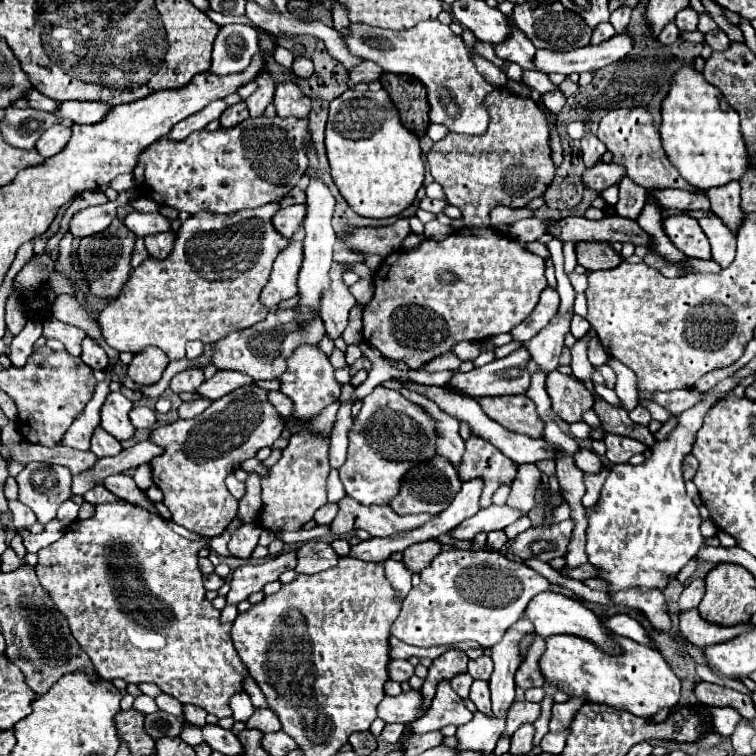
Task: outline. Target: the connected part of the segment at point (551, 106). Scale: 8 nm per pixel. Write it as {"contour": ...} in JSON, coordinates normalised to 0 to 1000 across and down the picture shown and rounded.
{"contour":[[[734,119],[734,122],[729,122],[729,124],[721,124],[716,132],[718,132],[718,138],[721,138],[724,146],[729,146],[731,151],[739,151],[739,148],[745,146],[750,130],[747,130],[747,124],[745,124],[742,119]]]}

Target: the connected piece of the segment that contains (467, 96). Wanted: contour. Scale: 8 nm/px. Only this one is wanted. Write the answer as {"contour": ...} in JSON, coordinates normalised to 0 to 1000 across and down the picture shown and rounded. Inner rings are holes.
{"contour":[[[573,26],[554,29],[541,40],[512,40],[483,34],[480,29],[464,29],[459,45],[448,45],[459,58],[459,66],[478,77],[501,85],[509,95],[544,98],[567,122],[567,159],[591,167],[607,177],[639,177],[647,164],[647,153],[636,140],[642,127],[652,119],[647,108],[631,95],[620,77],[610,48],[602,48],[594,34]]]}

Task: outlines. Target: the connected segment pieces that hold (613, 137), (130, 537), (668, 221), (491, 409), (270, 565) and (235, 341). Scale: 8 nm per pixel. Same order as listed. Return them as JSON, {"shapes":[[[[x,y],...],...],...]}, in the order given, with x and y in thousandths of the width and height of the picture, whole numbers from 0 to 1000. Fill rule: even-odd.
{"shapes":[[[[816,143],[806,146],[795,161],[790,183],[803,193],[811,204],[811,214],[827,220],[827,233],[843,241],[845,246],[861,249],[901,249],[901,251],[922,251],[906,241],[898,228],[885,217],[880,198],[874,196],[872,175],[864,167],[864,156],[853,143]]],[[[128,667],[126,669],[126,680],[115,688],[99,688],[94,696],[89,696],[89,701],[83,704],[83,709],[54,725],[52,728],[52,741],[46,749],[49,765],[54,770],[54,775],[60,778],[60,783],[65,786],[67,796],[75,802],[75,807],[81,807],[81,812],[86,812],[86,820],[91,823],[91,831],[99,841],[99,847],[104,849],[104,854],[110,857],[110,862],[115,862],[115,868],[123,876],[126,889],[136,897],[136,899],[149,899],[149,897],[160,897],[165,902],[176,902],[176,905],[187,905],[187,902],[202,902],[208,905],[218,918],[234,923],[239,931],[258,931],[263,937],[269,937],[276,944],[284,944],[287,950],[295,947],[306,947],[306,937],[303,937],[303,921],[311,918],[319,910],[319,899],[327,894],[327,886],[313,865],[313,860],[308,857],[303,833],[303,825],[292,825],[290,823],[290,807],[284,807],[279,802],[279,796],[271,794],[271,778],[269,778],[269,759],[261,749],[261,738],[263,738],[263,728],[266,725],[276,725],[276,714],[274,712],[263,712],[263,714],[247,714],[237,706],[231,706],[213,683],[200,680],[184,669],[173,669],[173,667]]],[[[885,286],[877,291],[877,304],[885,312],[885,317],[909,339],[917,341],[940,341],[938,317],[933,315],[933,307],[927,304],[925,294],[914,286]]],[[[642,524],[631,532],[649,556],[663,558],[671,569],[716,579],[718,558],[708,545],[708,534],[697,524]]],[[[377,730],[369,733],[364,738],[351,741],[348,746],[327,746],[327,749],[316,749],[308,757],[306,765],[306,780],[298,788],[300,799],[316,799],[319,794],[327,794],[329,786],[343,783],[353,770],[366,767],[372,757],[385,754],[390,749],[390,730]]],[[[358,410],[353,421],[332,434],[324,434],[319,439],[308,439],[300,447],[287,452],[287,463],[279,474],[279,479],[290,489],[316,489],[329,495],[337,503],[364,503],[377,492],[377,474],[401,452],[419,455],[427,442],[430,431],[425,423],[414,423],[411,429],[398,431],[403,423],[403,410],[393,415],[393,410]]]]}

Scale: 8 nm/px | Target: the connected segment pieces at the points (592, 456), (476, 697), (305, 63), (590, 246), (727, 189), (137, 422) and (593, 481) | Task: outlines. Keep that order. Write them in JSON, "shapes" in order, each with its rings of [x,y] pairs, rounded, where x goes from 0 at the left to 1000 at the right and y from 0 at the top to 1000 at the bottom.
{"shapes":[[[[766,595],[761,601],[761,614],[771,622],[771,624],[792,624],[792,619],[798,616],[798,611],[790,606],[787,598],[782,595]]],[[[628,899],[620,913],[620,923],[628,929],[634,942],[647,944],[649,942],[649,923],[647,923],[647,907],[642,899]]],[[[393,74],[385,93],[382,93],[382,98],[390,101],[390,103],[406,103],[409,98],[414,98],[414,82],[403,74]]],[[[763,320],[761,333],[763,349],[776,354],[779,360],[813,354],[821,347],[821,339],[803,320]]],[[[964,241],[959,246],[951,246],[951,249],[933,254],[938,267],[940,267],[940,278],[972,307],[978,304],[978,294],[985,286],[978,275],[978,267],[980,267],[978,254],[980,254],[978,241]]],[[[179,537],[173,542],[171,553],[179,566],[200,566],[205,561],[205,542],[200,542],[194,537]]],[[[774,627],[774,643],[776,643],[776,651],[771,656],[771,669],[774,672],[790,667],[800,632],[803,632],[803,627]]]]}

